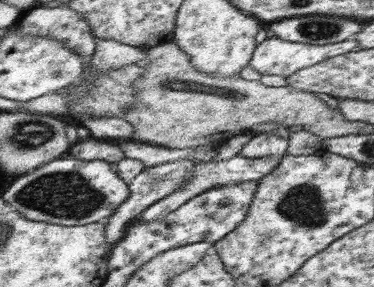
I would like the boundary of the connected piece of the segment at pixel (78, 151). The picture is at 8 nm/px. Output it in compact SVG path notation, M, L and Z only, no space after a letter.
M93 136L78 141L73 148L70 148L69 153L73 154L74 159L87 160L87 162L105 160L114 165L126 158L126 153L117 144Z

